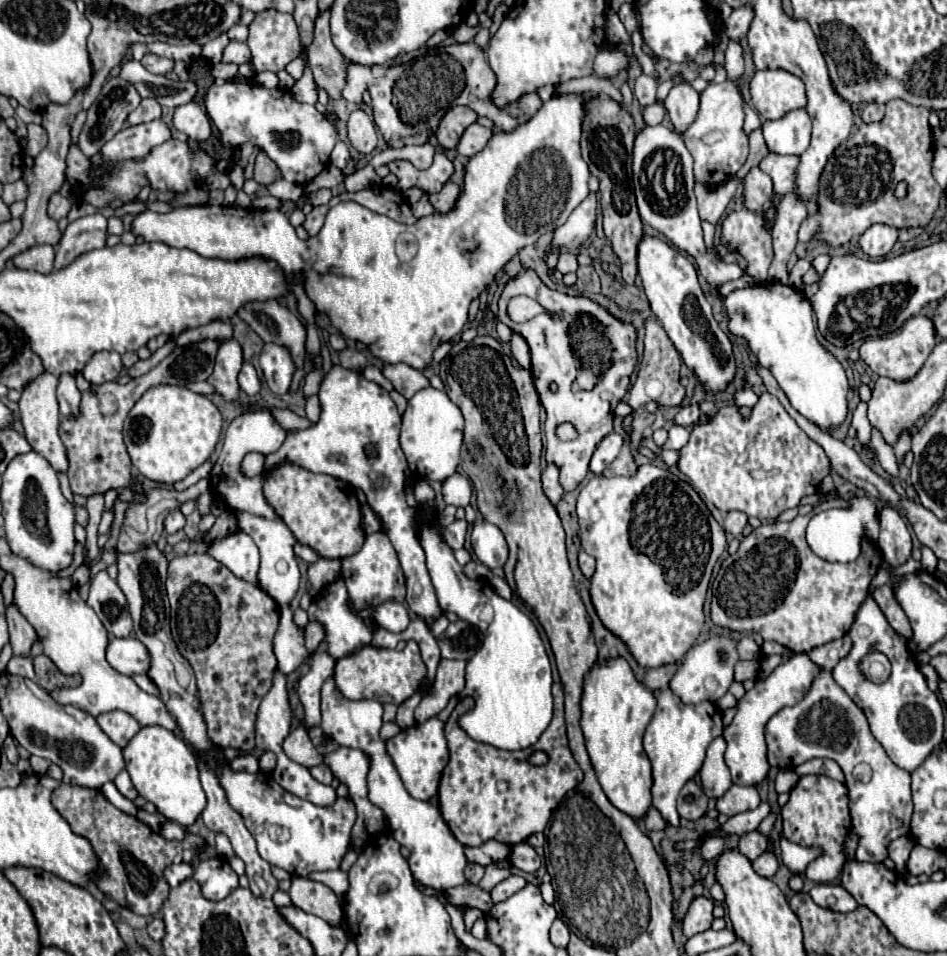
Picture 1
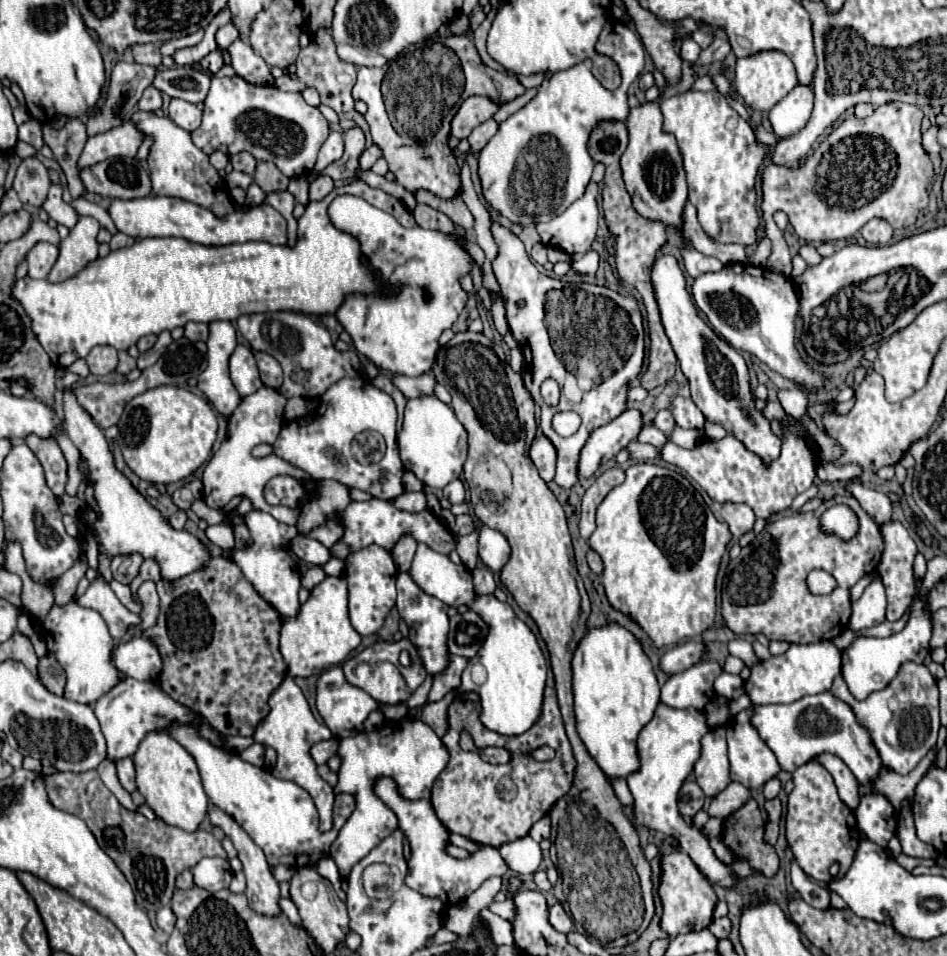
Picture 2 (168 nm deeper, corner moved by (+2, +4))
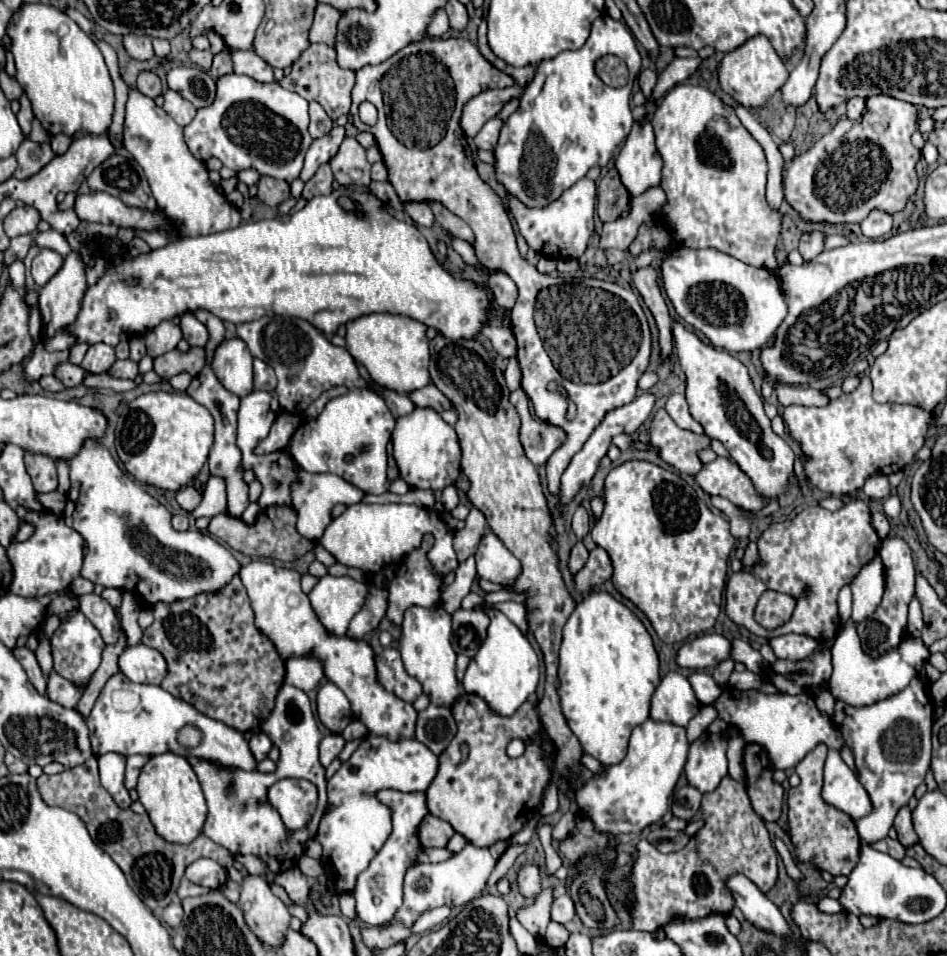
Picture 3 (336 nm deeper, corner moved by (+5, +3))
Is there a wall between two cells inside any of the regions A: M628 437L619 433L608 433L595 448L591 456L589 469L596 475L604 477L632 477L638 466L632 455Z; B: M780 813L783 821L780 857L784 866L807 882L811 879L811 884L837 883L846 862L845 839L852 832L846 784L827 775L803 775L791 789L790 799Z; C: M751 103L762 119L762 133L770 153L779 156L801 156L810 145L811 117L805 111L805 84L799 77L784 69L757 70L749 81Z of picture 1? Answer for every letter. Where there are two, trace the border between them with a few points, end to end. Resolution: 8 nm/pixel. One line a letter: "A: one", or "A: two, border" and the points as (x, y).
A: two, border (627, 441), (616, 457), (602, 473)
B: two, border (782, 836), (796, 844), (819, 849), (820, 852), (806, 865), (804, 876)
C: two, border (804, 108), (793, 108), (778, 118), (765, 119), (763, 121)

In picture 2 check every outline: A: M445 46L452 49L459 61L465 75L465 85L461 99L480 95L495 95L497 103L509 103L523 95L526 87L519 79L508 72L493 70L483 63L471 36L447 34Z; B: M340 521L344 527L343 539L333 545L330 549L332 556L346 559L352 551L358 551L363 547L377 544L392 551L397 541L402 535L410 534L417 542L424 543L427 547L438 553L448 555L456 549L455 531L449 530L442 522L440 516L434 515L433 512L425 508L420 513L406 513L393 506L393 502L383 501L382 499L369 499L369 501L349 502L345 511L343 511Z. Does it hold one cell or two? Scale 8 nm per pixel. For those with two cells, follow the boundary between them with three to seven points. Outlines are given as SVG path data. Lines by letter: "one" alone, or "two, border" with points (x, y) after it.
A: one
B: one

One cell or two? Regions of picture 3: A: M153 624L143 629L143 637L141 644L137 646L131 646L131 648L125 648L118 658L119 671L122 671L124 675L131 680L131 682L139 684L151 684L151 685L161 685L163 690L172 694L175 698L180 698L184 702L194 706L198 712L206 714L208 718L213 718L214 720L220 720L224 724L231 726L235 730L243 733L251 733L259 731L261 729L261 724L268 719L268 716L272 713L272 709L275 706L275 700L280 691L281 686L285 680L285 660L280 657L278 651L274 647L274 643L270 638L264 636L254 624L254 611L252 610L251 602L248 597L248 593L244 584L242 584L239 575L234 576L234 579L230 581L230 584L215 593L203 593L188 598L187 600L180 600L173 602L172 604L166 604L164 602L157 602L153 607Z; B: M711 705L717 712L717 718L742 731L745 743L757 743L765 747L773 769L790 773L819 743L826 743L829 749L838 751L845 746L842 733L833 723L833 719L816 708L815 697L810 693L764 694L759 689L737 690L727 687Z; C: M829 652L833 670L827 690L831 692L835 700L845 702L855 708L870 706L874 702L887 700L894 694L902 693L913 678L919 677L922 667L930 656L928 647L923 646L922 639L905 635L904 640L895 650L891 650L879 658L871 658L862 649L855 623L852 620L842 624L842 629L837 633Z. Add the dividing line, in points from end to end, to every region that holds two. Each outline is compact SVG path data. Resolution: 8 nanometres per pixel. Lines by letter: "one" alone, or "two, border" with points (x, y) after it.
A: two, border (141, 644), (153, 647), (164, 658), (166, 673), (161, 684)
B: one
C: one

